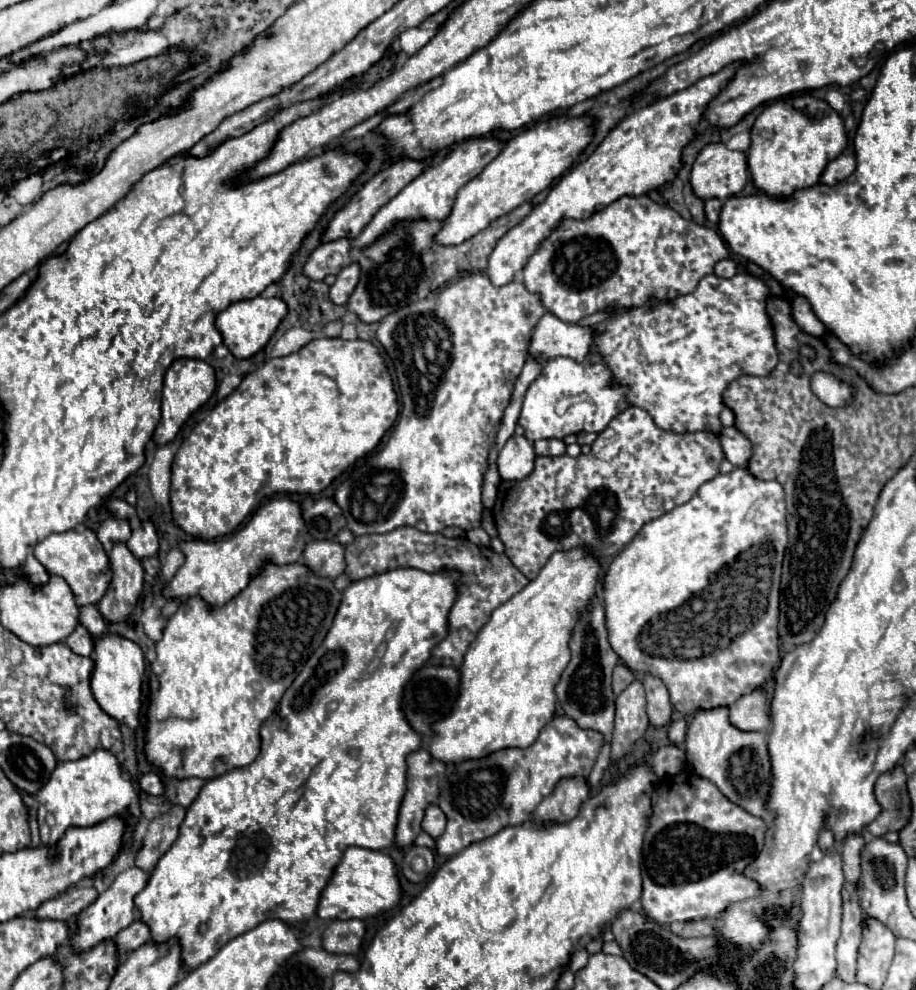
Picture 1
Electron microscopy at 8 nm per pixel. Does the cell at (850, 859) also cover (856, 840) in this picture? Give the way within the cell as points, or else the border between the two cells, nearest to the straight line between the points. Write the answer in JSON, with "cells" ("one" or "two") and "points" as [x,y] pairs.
{"cells":"one","points":[[853,850]]}

